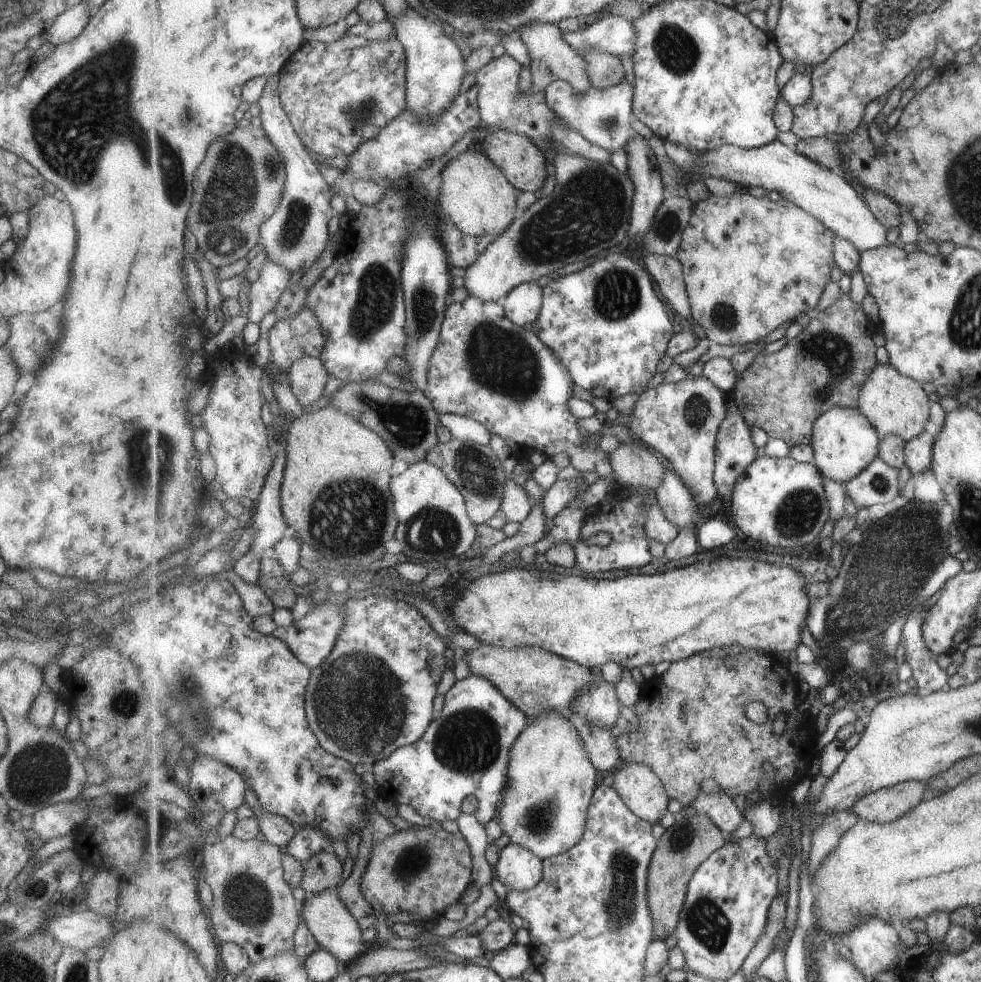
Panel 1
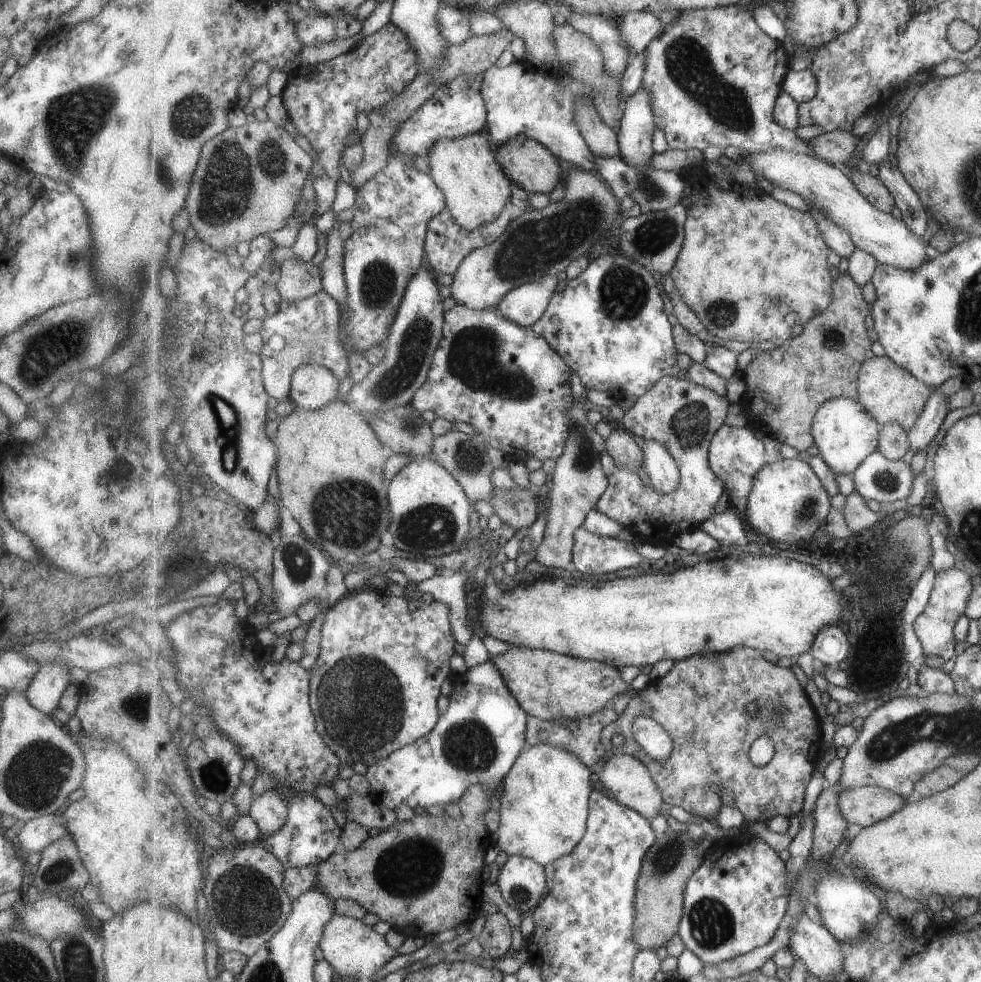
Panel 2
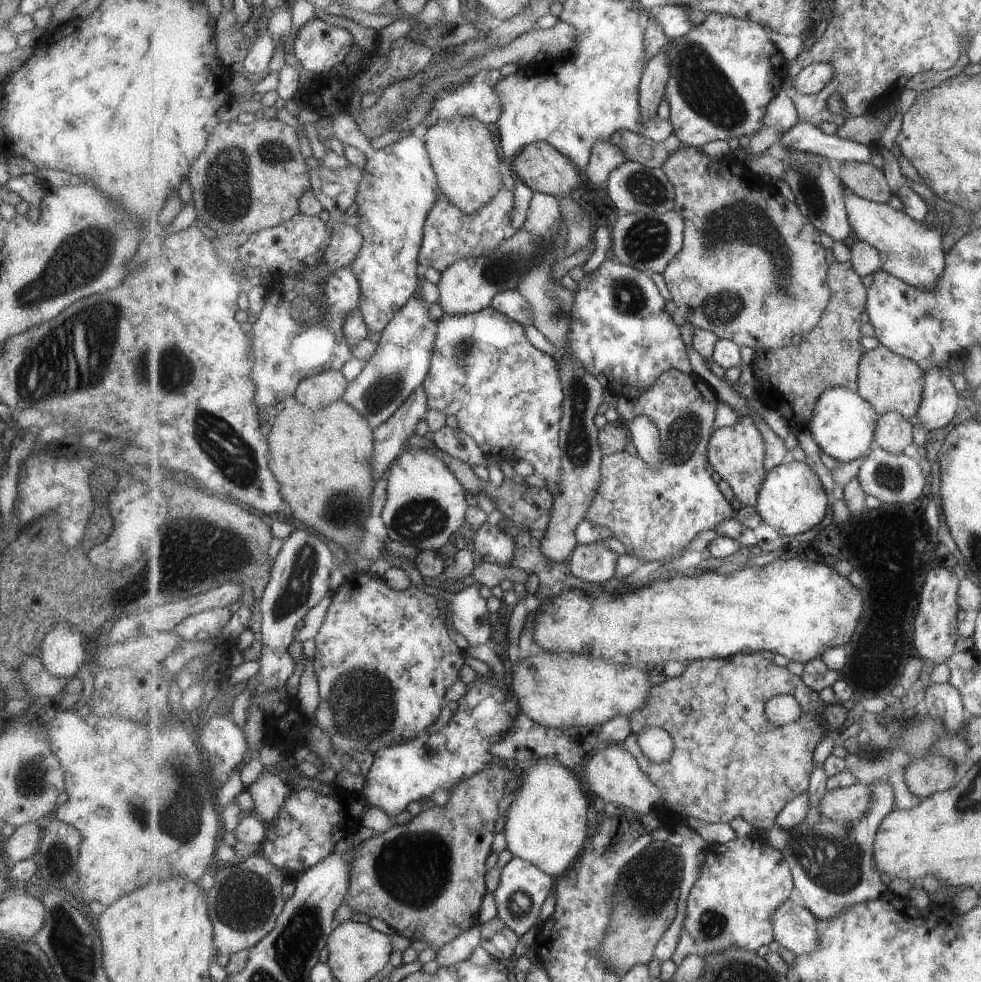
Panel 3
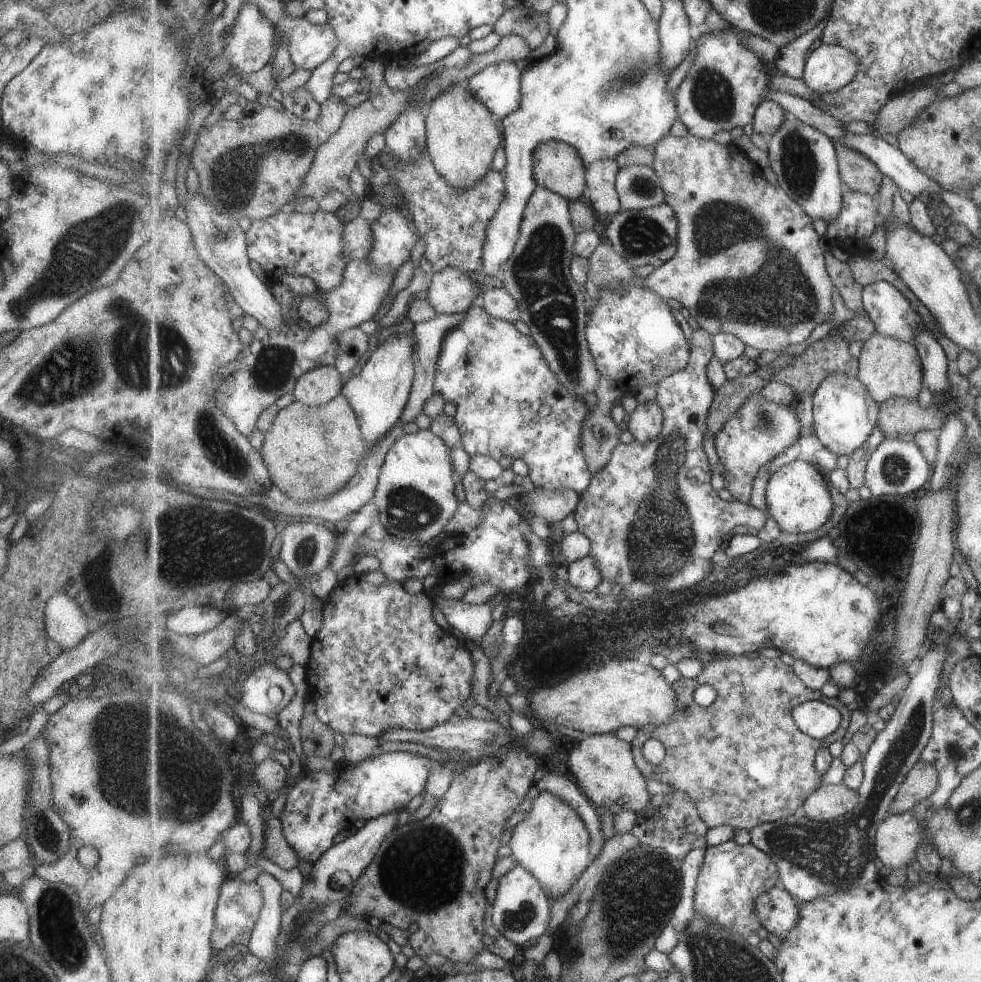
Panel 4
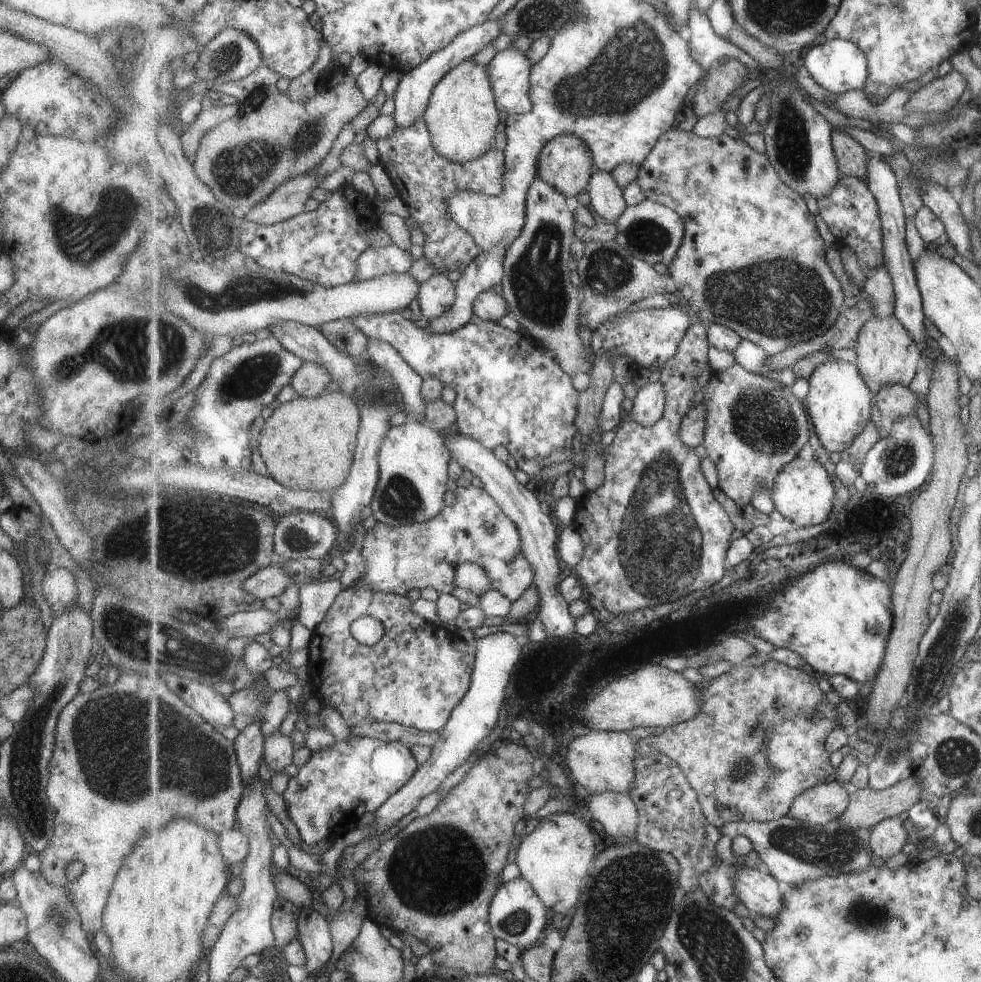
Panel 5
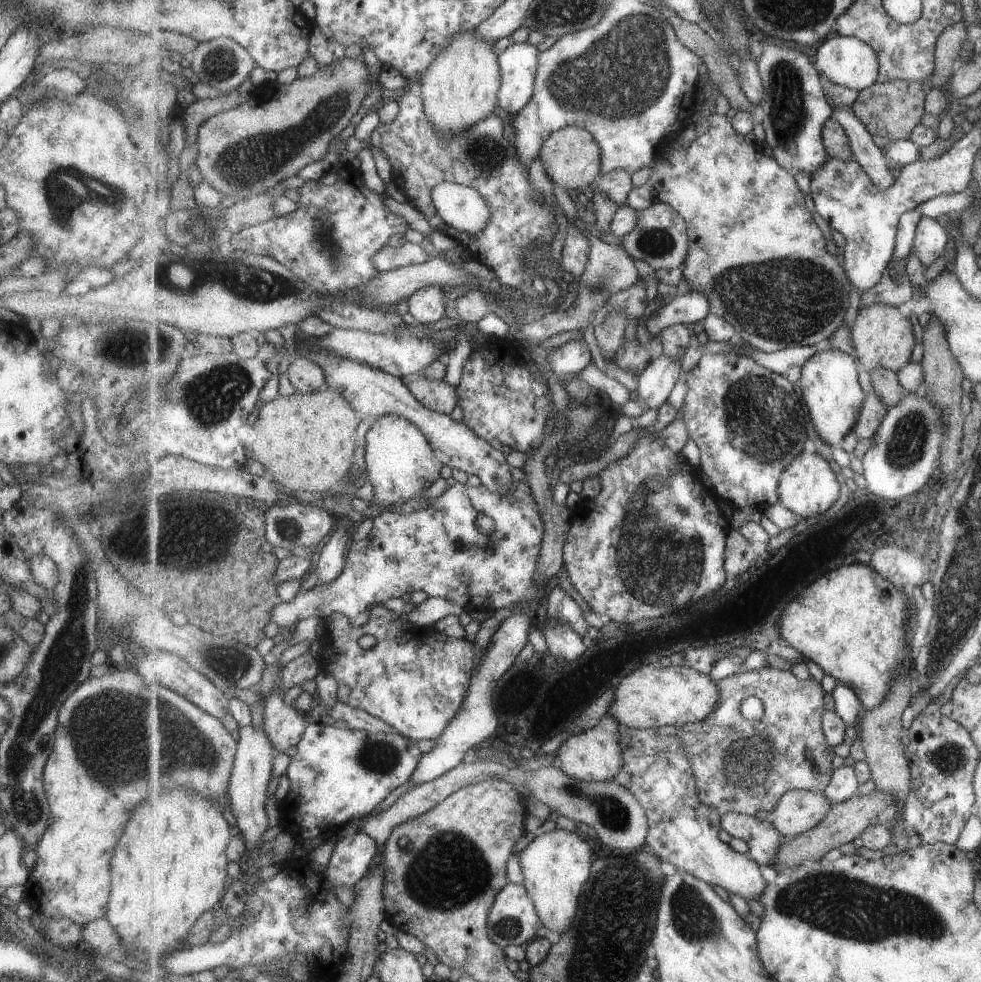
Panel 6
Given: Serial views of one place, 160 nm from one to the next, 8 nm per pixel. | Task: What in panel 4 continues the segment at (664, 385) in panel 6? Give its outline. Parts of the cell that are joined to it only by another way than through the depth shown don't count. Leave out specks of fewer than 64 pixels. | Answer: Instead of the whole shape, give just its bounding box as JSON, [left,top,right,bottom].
[628,398,665,444]

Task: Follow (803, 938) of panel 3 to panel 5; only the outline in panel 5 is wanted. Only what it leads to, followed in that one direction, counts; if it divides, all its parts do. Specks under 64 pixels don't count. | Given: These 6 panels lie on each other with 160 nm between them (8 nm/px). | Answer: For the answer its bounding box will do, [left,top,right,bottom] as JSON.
[735,864,791,920]

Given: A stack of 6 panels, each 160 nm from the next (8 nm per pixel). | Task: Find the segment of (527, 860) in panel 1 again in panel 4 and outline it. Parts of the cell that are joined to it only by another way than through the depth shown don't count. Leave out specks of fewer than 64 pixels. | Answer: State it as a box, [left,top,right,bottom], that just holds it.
[490,863,552,948]

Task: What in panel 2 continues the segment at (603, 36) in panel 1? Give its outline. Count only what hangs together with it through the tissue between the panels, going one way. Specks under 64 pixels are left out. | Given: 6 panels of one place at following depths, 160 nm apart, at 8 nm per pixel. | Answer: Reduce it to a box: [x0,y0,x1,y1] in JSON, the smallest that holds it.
[618,11,665,56]

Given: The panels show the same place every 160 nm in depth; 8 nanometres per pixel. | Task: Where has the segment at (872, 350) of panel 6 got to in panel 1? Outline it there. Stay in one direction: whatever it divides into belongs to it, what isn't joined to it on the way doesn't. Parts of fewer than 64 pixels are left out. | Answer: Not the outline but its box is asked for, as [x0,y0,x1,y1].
[859,364,931,441]

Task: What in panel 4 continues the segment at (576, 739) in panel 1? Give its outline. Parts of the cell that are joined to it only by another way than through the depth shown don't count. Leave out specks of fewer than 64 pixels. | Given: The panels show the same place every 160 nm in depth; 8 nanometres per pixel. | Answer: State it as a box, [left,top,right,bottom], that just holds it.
[507,790,591,898]

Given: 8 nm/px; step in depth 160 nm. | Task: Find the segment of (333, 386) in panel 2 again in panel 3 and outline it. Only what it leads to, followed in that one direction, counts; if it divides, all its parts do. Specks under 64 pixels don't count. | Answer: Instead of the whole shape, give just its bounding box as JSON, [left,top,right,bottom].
[294,370,347,410]

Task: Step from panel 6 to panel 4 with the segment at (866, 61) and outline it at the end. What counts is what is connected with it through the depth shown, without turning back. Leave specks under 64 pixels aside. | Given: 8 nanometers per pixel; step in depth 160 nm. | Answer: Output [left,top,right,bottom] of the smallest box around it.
[803,44,859,93]

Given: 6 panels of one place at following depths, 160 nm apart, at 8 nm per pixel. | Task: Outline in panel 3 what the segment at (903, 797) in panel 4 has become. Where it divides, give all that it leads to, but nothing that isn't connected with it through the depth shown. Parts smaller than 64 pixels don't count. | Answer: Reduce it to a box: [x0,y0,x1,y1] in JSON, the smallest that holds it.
[906,753,956,798]

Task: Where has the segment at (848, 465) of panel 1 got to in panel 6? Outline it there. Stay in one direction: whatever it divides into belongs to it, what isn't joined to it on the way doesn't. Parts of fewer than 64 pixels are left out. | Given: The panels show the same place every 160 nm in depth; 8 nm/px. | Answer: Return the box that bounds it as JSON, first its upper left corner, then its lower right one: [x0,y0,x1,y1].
[799,349,865,448]

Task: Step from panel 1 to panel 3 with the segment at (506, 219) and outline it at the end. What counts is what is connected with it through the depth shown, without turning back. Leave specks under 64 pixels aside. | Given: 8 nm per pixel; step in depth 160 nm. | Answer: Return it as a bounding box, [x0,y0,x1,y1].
[424,117,505,215]

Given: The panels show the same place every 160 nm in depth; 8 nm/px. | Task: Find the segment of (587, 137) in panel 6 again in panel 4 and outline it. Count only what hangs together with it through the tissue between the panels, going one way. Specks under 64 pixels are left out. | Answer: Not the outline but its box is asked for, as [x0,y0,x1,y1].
[532,141,587,202]

